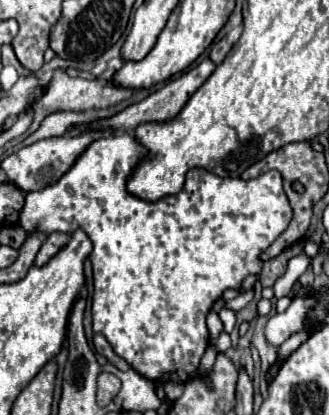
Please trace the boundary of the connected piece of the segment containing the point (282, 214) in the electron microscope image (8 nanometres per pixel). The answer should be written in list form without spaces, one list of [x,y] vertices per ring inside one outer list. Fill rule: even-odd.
[[[114,133],[92,141],[60,181],[48,185],[48,189],[26,193],[18,223],[28,233],[74,233],[76,229],[84,229],[94,245],[90,253],[94,269],[94,333],[104,335],[114,353],[126,359],[142,377],[156,383],[186,383],[200,377],[198,367],[210,339],[206,329],[210,307],[226,289],[240,287],[250,273],[260,273],[260,253],[286,231],[292,207],[282,189],[282,177],[276,171],[244,181],[232,177],[220,179],[204,169],[200,175],[198,169],[190,169],[180,193],[154,203],[140,201],[140,197],[128,193],[128,173],[146,155],[148,149],[132,133]]]

